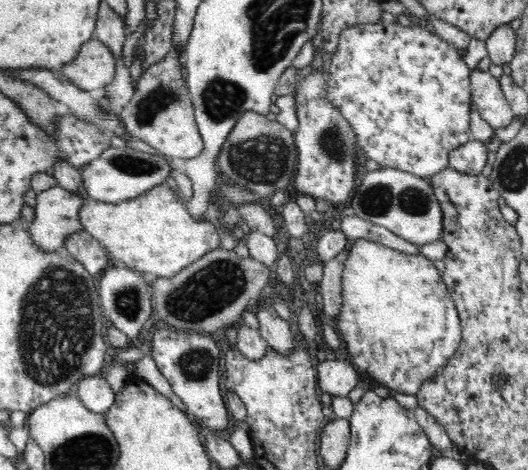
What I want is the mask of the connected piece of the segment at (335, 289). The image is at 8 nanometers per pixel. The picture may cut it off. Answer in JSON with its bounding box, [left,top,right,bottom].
[320,239,354,317]

